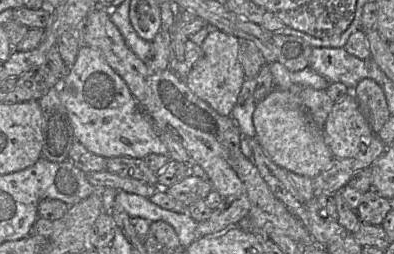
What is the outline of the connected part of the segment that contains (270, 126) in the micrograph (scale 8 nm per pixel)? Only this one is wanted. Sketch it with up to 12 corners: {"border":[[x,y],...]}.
{"border":[[273,89],[256,104],[255,138],[289,172],[333,161],[300,99]]}

